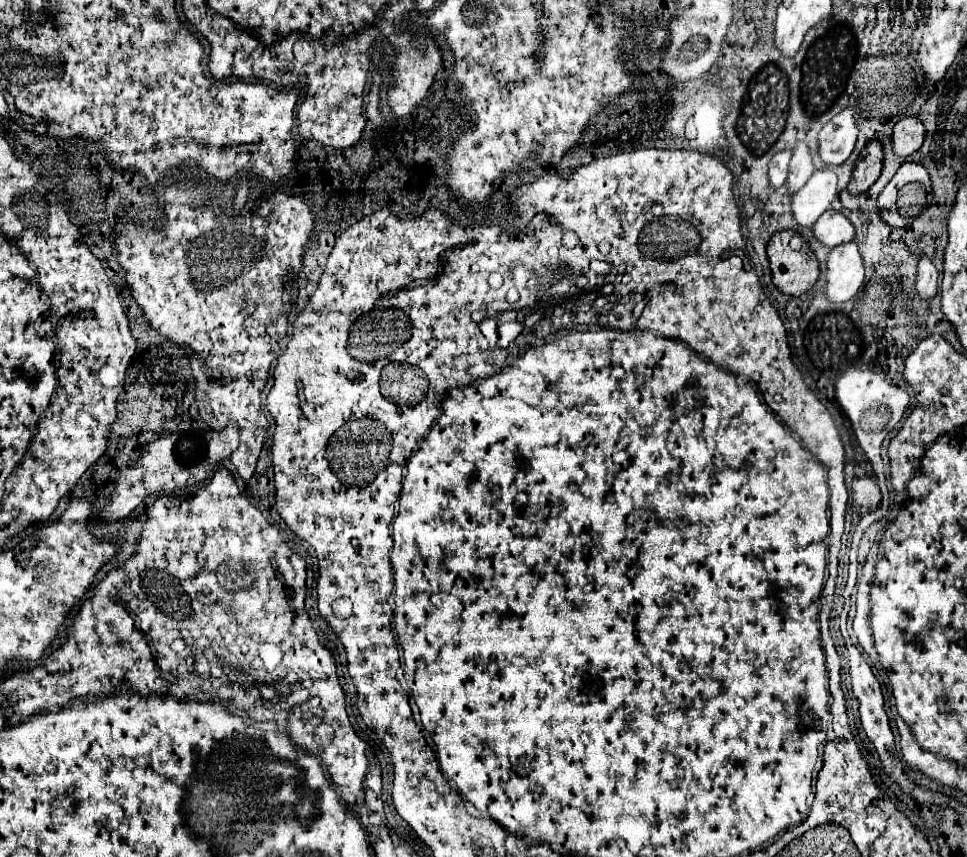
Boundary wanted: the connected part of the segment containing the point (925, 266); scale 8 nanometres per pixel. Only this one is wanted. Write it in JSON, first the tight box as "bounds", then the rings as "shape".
{"bounds":[917,257,937,299],"shape":[[[921,257],[917,267],[917,293],[921,299],[931,299],[937,293],[937,269],[929,257]]]}

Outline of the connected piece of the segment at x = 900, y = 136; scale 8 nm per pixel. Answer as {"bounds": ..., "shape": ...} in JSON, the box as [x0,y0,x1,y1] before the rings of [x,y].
{"bounds":[891,117,925,157],"shape":[[[907,117],[895,123],[891,131],[891,145],[897,157],[907,157],[915,153],[925,139],[925,127],[917,117]]]}

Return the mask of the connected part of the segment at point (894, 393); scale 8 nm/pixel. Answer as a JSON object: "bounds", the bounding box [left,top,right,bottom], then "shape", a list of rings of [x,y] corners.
{"bounds":[835,369,909,601],"shape":[[[847,369],[847,371],[839,377],[839,381],[835,383],[835,399],[837,399],[837,403],[841,405],[841,409],[845,411],[845,415],[849,417],[851,427],[853,427],[853,433],[855,433],[855,437],[857,437],[857,441],[859,441],[859,447],[865,451],[869,463],[873,465],[873,471],[875,471],[875,475],[877,475],[877,483],[879,483],[881,493],[883,493],[883,501],[881,501],[879,509],[863,515],[863,517],[859,519],[857,527],[855,527],[855,533],[853,533],[849,554],[848,580],[842,592],[844,601],[851,601],[850,596],[854,591],[857,581],[856,577],[858,575],[858,545],[860,544],[863,531],[865,531],[871,523],[875,523],[875,521],[879,521],[881,517],[885,517],[887,507],[889,507],[889,491],[887,491],[887,485],[885,485],[885,467],[883,467],[883,461],[881,461],[881,443],[883,443],[883,439],[897,427],[897,423],[901,421],[901,417],[903,417],[903,413],[905,413],[905,409],[907,409],[907,405],[909,405],[909,395],[907,395],[901,387],[887,383],[883,375],[879,375],[879,373],[871,371],[871,369]]]}

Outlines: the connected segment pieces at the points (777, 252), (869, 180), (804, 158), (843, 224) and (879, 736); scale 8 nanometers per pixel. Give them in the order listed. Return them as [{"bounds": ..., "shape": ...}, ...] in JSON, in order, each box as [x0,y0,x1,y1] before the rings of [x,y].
[{"bounds":[767,231,819,297],"shape":[[[781,231],[771,237],[767,243],[767,257],[773,275],[773,285],[791,297],[801,297],[807,293],[817,277],[819,277],[819,263],[815,253],[795,251],[789,241],[795,231]]]},{"bounds":[847,141,883,195],"shape":[[[869,141],[869,149],[865,145],[863,151],[859,153],[857,163],[855,163],[853,177],[851,177],[851,183],[847,187],[851,195],[865,193],[877,181],[877,177],[881,173],[881,161],[883,161],[883,147],[881,147],[881,143],[879,141]]]},{"bounds":[787,145,813,193],"shape":[[[803,145],[803,151],[795,151],[793,149],[793,157],[789,161],[789,175],[787,175],[787,189],[789,193],[797,193],[807,179],[813,173],[813,163],[811,163],[811,151],[809,147]]]},{"bounds":[813,209,855,249],"shape":[[[829,209],[813,225],[813,235],[817,241],[821,241],[829,249],[833,249],[845,241],[853,241],[855,229],[845,215]]]},{"bounds":[839,603,947,803],"shape":[[[846,603],[842,613],[839,616],[839,621],[841,634],[845,640],[847,651],[849,651],[849,665],[851,665],[851,689],[853,689],[855,697],[859,699],[861,727],[863,727],[863,731],[867,733],[869,741],[875,745],[875,749],[877,749],[877,753],[879,753],[879,759],[881,759],[881,765],[883,765],[885,773],[887,773],[887,775],[889,775],[889,777],[891,777],[891,779],[893,779],[893,781],[895,781],[895,783],[901,787],[901,791],[903,791],[903,793],[907,793],[907,795],[909,795],[911,799],[915,799],[917,803],[937,803],[937,801],[939,801],[939,797],[943,797],[941,801],[947,801],[947,797],[945,797],[945,795],[941,795],[941,793],[929,793],[929,791],[917,789],[917,787],[915,787],[915,785],[909,781],[909,777],[905,775],[905,771],[903,771],[903,765],[901,765],[899,757],[895,755],[895,741],[893,741],[893,733],[891,733],[891,727],[889,727],[887,713],[885,713],[885,709],[883,709],[881,685],[879,685],[879,681],[875,679],[875,675],[871,673],[871,669],[869,669],[867,661],[863,659],[863,655],[857,651],[857,647],[853,647],[850,636],[847,634],[848,613],[849,606]]]}]

